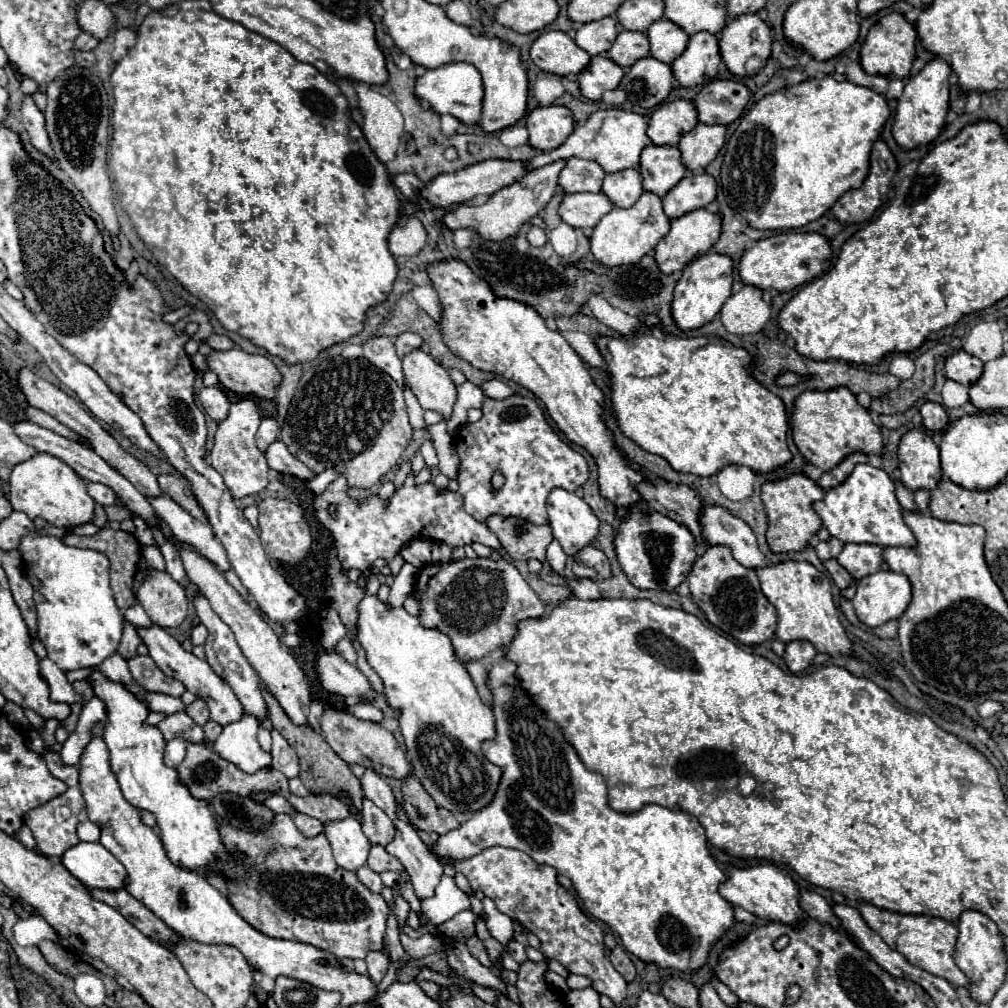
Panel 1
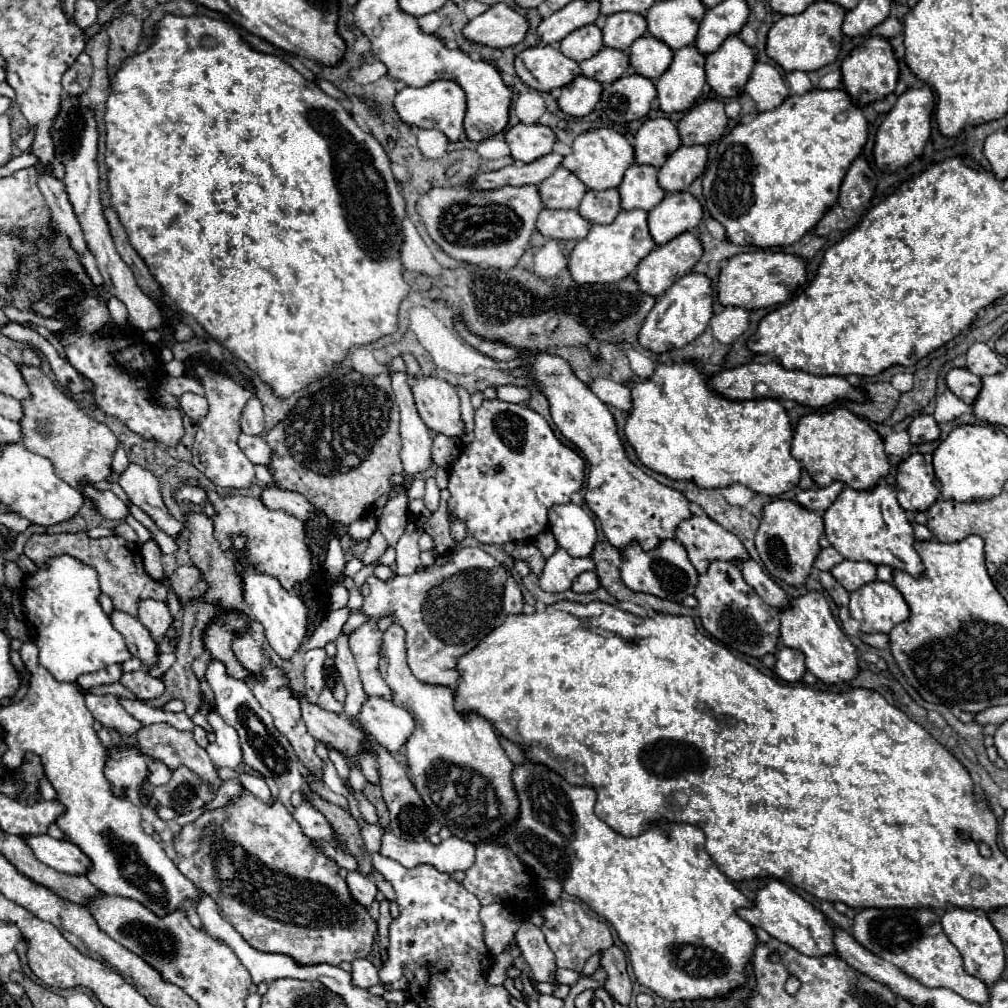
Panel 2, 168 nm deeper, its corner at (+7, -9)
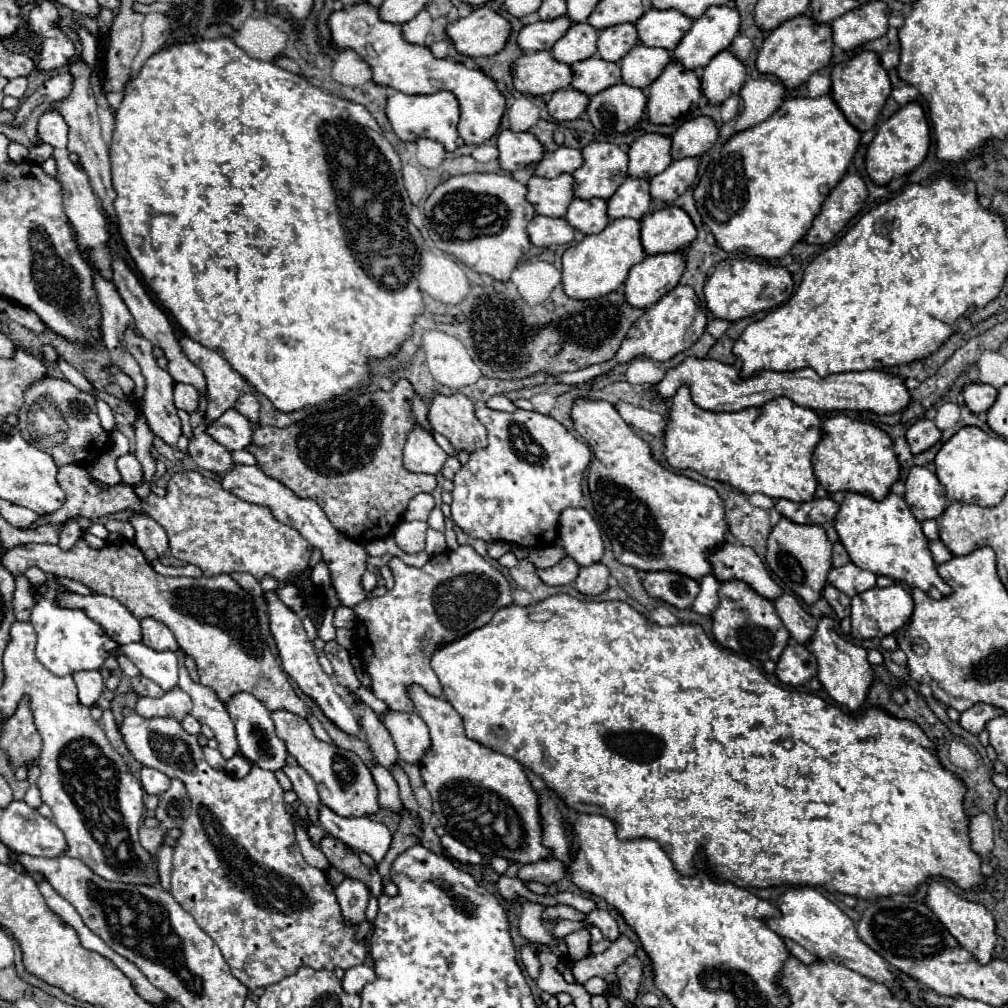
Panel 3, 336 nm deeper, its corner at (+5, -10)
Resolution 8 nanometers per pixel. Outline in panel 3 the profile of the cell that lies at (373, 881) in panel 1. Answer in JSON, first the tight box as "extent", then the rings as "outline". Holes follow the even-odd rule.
{"extent":[335,878,369,926],"outline":[[[345,878],[335,888],[335,896],[341,906],[345,926],[355,926],[365,920],[365,908],[367,908],[369,894],[367,894],[367,886],[363,886],[363,882]]]}

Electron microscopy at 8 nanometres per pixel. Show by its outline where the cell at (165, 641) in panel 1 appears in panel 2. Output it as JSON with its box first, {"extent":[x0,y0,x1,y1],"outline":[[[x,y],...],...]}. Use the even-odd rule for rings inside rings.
{"extent":[111,609,159,669],"outline":[[[115,609],[111,613],[111,623],[125,637],[129,653],[133,657],[137,657],[145,665],[145,669],[153,669],[159,665],[157,643],[153,641],[151,633],[139,623],[137,617],[131,617],[131,615]]]}

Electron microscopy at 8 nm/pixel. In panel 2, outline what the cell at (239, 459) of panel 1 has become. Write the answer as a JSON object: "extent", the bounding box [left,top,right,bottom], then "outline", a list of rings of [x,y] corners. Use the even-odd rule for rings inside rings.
{"extent":[193,365,255,489],"outline":[[[207,365],[195,367],[197,375],[203,381],[205,397],[209,401],[209,413],[199,421],[199,431],[193,443],[193,465],[217,487],[225,489],[251,489],[255,483],[255,465],[241,453],[237,445],[237,437],[241,435],[241,409],[253,397],[251,391],[243,389],[225,373],[209,369]]]}

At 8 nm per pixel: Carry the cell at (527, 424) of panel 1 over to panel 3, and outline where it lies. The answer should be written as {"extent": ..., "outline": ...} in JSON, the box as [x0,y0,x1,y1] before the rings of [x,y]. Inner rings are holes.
{"extent":[451,406,591,548],"outline":[[[487,406],[475,410],[477,418],[485,424],[489,444],[469,456],[469,462],[453,478],[451,518],[471,538],[485,542],[513,542],[525,548],[549,546],[557,538],[559,514],[565,508],[579,506],[583,496],[583,472],[591,462],[591,450],[579,442],[563,424],[539,412],[499,412]]]}

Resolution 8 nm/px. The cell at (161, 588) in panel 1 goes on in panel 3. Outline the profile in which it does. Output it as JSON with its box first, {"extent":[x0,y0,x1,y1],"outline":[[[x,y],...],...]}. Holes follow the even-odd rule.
{"extent":[141,618,179,652],"outline":[[[153,618],[141,620],[141,634],[143,634],[143,644],[153,650],[159,650],[159,652],[163,652],[163,650],[177,652],[179,650],[175,636],[163,622],[157,622]]]}

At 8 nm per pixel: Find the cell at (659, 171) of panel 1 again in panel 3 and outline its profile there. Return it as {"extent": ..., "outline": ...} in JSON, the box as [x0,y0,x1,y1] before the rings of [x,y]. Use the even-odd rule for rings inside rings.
{"extent":[607,176,651,220],"outline":[[[627,176],[615,194],[607,200],[607,216],[615,218],[635,218],[641,220],[651,208],[649,182],[641,178]]]}

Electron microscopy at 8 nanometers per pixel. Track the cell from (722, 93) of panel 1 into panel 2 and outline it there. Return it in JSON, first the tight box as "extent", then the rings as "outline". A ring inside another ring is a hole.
{"extent":[677,99,727,145],"outline":[[[705,99],[701,105],[693,105],[677,127],[683,145],[709,145],[723,135],[727,123],[725,103],[721,99]]]}

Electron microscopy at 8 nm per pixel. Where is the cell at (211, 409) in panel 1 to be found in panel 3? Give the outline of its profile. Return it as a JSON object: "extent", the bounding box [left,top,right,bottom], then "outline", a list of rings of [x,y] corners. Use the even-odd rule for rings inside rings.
{"extent":[173,382,199,412],"outline":[[[177,382],[175,384],[175,390],[173,390],[173,396],[175,396],[175,406],[179,410],[185,410],[185,412],[195,412],[197,410],[199,392],[191,384]]]}

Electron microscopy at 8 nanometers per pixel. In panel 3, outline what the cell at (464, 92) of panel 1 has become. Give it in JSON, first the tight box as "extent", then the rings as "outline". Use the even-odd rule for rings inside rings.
{"extent":[385,90,459,152],"outline":[[[441,90],[441,92],[429,94],[429,96],[409,96],[409,94],[403,94],[403,92],[393,92],[387,98],[385,114],[387,114],[387,120],[393,128],[393,132],[403,142],[417,140],[417,138],[425,136],[425,138],[431,138],[431,140],[443,144],[447,152],[453,152],[457,148],[459,104],[457,104],[457,98],[451,92]]]}

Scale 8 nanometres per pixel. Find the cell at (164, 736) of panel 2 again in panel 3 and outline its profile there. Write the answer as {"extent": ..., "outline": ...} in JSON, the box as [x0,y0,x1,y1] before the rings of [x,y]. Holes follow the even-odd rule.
{"extent":[119,708,367,990],"outline":[[[123,708],[121,710],[121,724],[119,724],[119,732],[123,736],[123,742],[125,746],[129,748],[129,752],[147,768],[155,768],[163,774],[167,774],[169,778],[179,778],[187,792],[189,792],[189,798],[191,798],[191,814],[189,818],[185,820],[185,824],[181,826],[181,832],[183,836],[177,840],[177,846],[173,848],[173,876],[171,876],[171,894],[173,898],[197,920],[197,924],[215,940],[215,944],[219,946],[223,958],[227,960],[233,976],[243,982],[249,990],[255,990],[257,986],[269,986],[269,984],[275,984],[275,982],[281,982],[283,978],[291,976],[297,972],[299,966],[311,966],[315,970],[335,970],[335,968],[351,968],[351,966],[357,966],[357,964],[363,964],[365,960],[365,954],[367,954],[367,948],[363,942],[355,942],[355,930],[357,926],[345,926],[343,920],[341,920],[341,910],[339,910],[339,902],[335,898],[335,892],[333,892],[333,886],[325,880],[327,874],[319,868],[313,868],[309,866],[301,852],[299,852],[299,844],[295,840],[295,830],[293,830],[293,824],[289,820],[289,814],[285,810],[285,802],[283,802],[283,788],[279,786],[275,774],[271,770],[259,770],[259,766],[253,766],[251,772],[245,776],[245,778],[233,778],[221,770],[215,770],[211,768],[205,758],[203,758],[203,752],[201,752],[201,746],[197,742],[197,736],[193,734],[187,734],[181,724],[173,718],[141,718],[135,710],[131,708]]]}

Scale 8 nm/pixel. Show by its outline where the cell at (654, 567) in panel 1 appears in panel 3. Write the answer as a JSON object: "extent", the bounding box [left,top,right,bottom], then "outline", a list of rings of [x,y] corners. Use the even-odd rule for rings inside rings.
{"extent":[643,572,699,610],"outline":[[[645,572],[643,586],[649,596],[663,600],[679,610],[691,608],[699,594],[699,584],[687,576],[675,572]]]}

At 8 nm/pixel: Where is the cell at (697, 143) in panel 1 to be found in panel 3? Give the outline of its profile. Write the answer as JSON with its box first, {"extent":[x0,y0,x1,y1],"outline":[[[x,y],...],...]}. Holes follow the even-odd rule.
{"extent":[649,158,697,204],"outline":[[[697,158],[675,160],[659,176],[649,180],[651,198],[665,204],[675,202],[697,178]]]}

